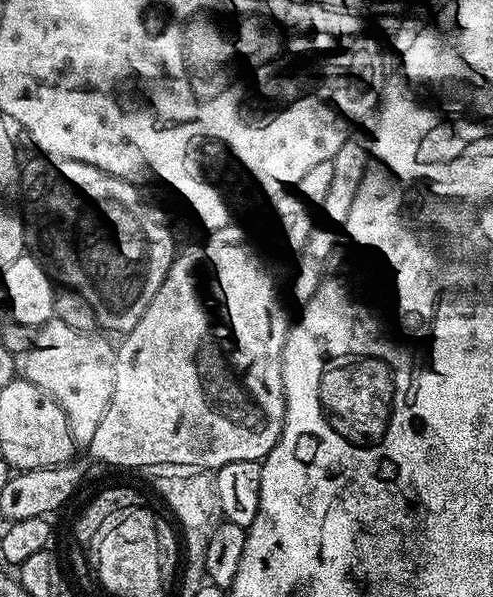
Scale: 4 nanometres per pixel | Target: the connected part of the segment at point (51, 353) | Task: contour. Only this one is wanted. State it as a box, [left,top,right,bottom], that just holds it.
[22,318,116,446]

